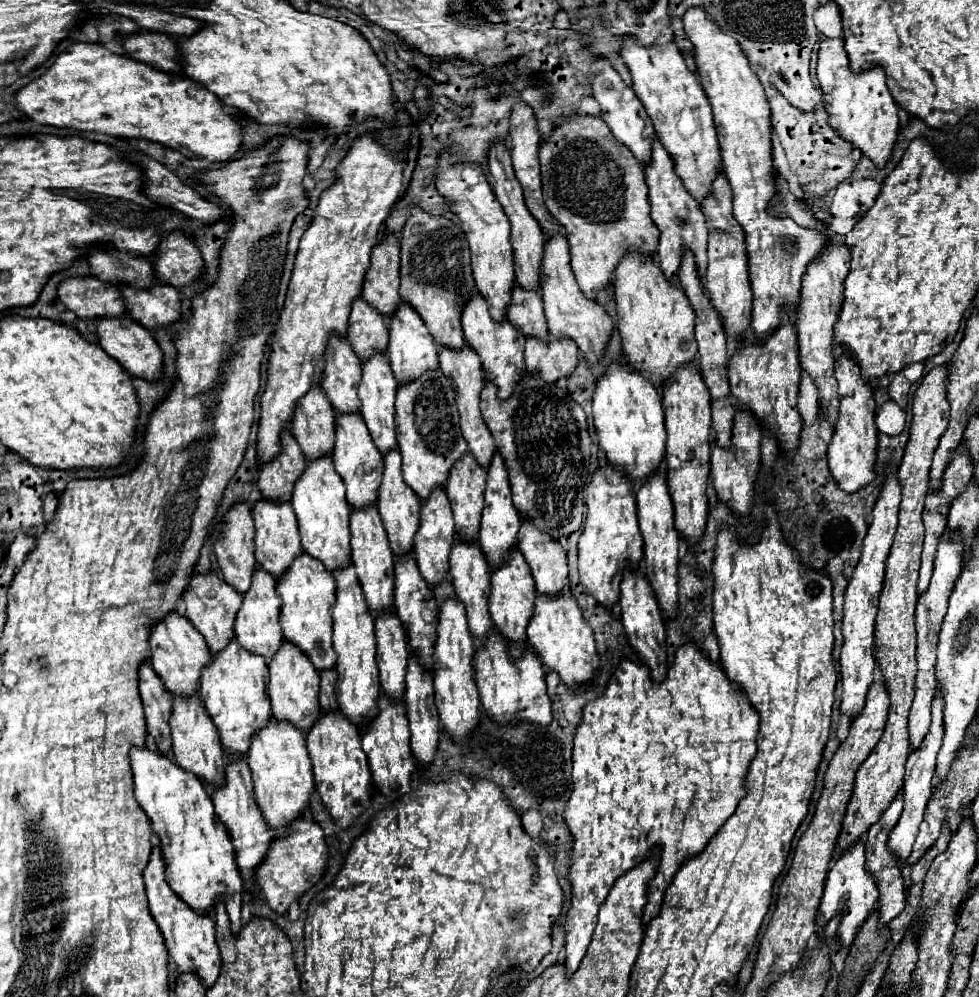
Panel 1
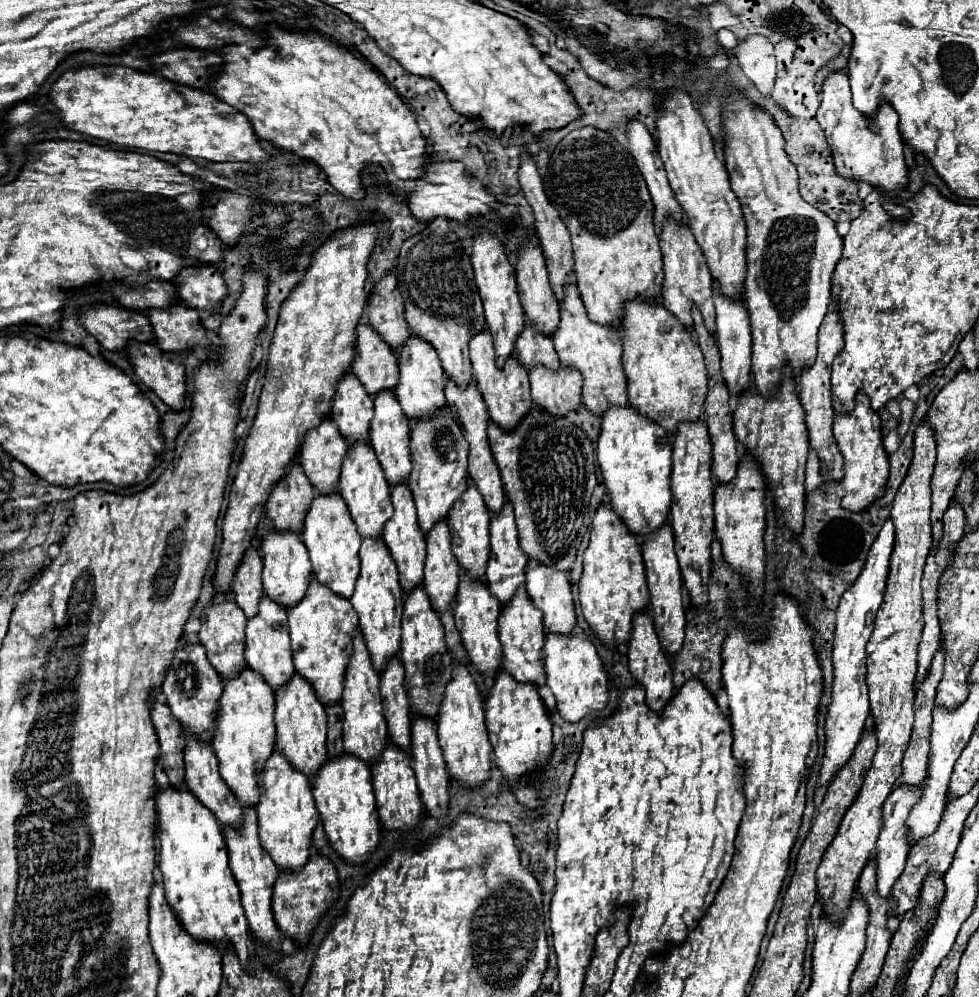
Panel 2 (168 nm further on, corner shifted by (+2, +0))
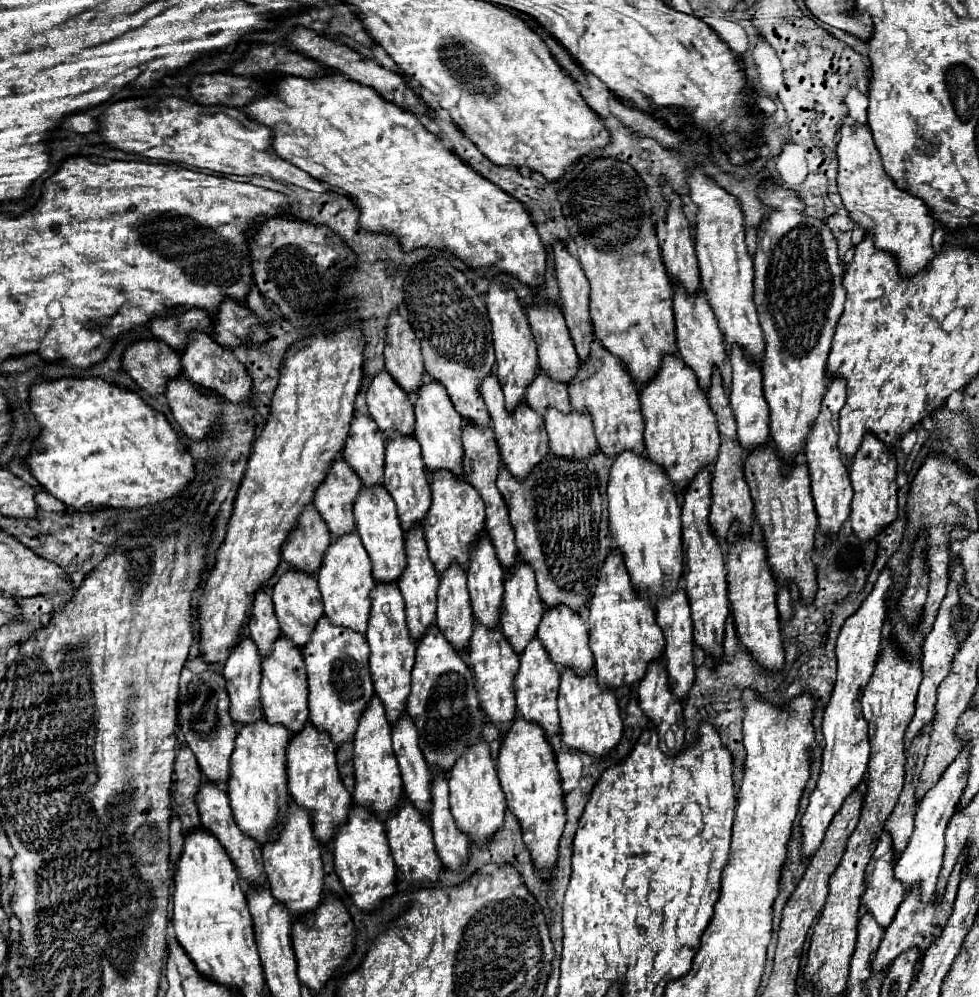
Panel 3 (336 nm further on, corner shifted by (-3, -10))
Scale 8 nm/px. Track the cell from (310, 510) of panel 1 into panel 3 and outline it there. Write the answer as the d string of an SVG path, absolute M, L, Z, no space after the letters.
M347 534L331 542L325 552L323 566L317 572L317 582L323 594L325 616L329 618L329 622L365 634L371 612L371 590L375 588L375 580L371 576L369 554L361 544L359 534Z

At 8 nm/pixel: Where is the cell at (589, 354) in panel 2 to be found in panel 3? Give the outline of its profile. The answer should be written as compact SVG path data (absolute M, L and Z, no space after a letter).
M597 340L591 344L589 360L581 362L579 374L569 386L569 396L571 396L571 406L575 410L587 410L591 414L599 450L605 456L617 458L617 454L621 454L623 450L631 450L637 456L645 454L645 446L643 446L645 422L641 414L637 386L631 382L631 376L627 374L621 360L611 356L611 352L607 352Z

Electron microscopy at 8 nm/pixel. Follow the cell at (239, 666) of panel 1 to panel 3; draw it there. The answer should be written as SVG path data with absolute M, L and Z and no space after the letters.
M265 720L245 724L239 728L235 750L231 756L231 778L227 782L227 794L231 800L237 826L247 832L259 844L273 840L275 828L287 818L287 806L291 802L287 790L285 750L291 734L283 726L273 726Z

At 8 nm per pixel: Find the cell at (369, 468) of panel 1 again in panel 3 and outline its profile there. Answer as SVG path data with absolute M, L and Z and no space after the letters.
M361 486L361 492L355 502L355 522L357 534L363 540L363 546L373 562L373 578L383 584L397 584L405 570L405 534L401 530L395 502L385 490L385 486Z

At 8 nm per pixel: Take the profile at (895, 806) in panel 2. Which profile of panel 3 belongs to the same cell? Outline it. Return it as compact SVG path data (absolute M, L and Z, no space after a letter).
M883 832L865 870L865 892L863 898L859 898L863 912L871 912L881 928L889 926L905 896L903 884L895 878L893 868L895 854L891 848L891 836Z

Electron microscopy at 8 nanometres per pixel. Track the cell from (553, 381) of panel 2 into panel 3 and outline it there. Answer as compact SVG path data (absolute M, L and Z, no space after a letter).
M555 408L545 412L545 428L549 434L551 452L557 458L591 458L597 452L589 414L561 414Z

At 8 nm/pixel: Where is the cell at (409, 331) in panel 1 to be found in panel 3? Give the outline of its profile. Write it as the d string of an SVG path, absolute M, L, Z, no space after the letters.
M429 380L419 388L415 394L415 438L421 444L423 450L423 462L429 472L437 470L449 470L459 480L465 480L463 472L463 446L461 446L461 432L463 432L463 418L453 410L453 404L445 392L445 388L439 382Z

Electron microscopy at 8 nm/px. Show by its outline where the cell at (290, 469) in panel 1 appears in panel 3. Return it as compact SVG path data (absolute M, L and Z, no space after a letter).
M309 504L301 518L297 530L283 544L283 558L291 564L291 568L307 574L315 574L319 570L319 562L323 562L323 550L327 550L331 542L331 532L313 504Z

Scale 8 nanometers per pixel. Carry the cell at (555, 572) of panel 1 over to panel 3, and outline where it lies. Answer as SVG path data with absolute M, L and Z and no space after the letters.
M557 606L557 608L545 610L543 620L539 624L537 638L541 640L543 648L547 650L549 658L555 664L571 666L571 670L575 670L575 674L591 674L593 672L593 654L589 648L589 628L583 624L579 614L575 614L571 608Z

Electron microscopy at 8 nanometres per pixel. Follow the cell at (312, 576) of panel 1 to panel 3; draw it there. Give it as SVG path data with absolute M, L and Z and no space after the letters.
M323 616L309 638L309 644L301 652L309 676L309 720L317 730L327 732L339 748L353 740L361 712L369 706L375 694L369 670L369 644L363 634L333 626Z

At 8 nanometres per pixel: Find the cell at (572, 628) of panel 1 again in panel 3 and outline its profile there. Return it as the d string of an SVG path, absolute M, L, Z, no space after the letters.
M565 670L559 688L559 716L561 716L561 740L567 748L579 750L593 758L609 756L623 736L623 720L617 706L617 698L611 690L603 690L597 684L595 674L575 676L573 670Z

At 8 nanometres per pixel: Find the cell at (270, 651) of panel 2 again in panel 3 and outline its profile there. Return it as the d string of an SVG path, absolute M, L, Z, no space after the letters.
M279 638L275 642L273 654L263 660L263 680L261 680L261 702L265 710L265 720L285 726L291 734L299 734L309 722L307 710L307 672L303 666L303 656L299 648L291 644L289 638Z

